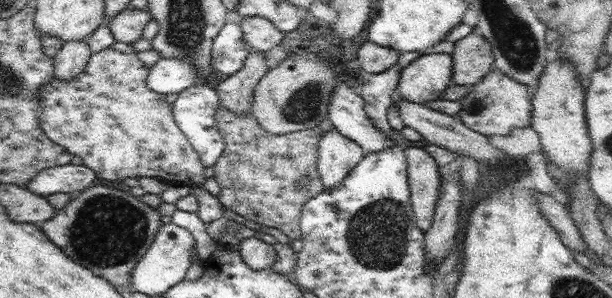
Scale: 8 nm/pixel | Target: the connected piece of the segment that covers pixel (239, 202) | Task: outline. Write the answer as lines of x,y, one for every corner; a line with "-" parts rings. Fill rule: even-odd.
223,104
217,108
215,117
225,140
223,153
213,167
214,179
221,187
217,195
219,201
245,219
280,229
298,245
302,237
300,215
303,206
325,188
317,172
321,128
273,135
259,125
251,111
233,113
-
303,177
309,177
309,185
299,186
299,179

